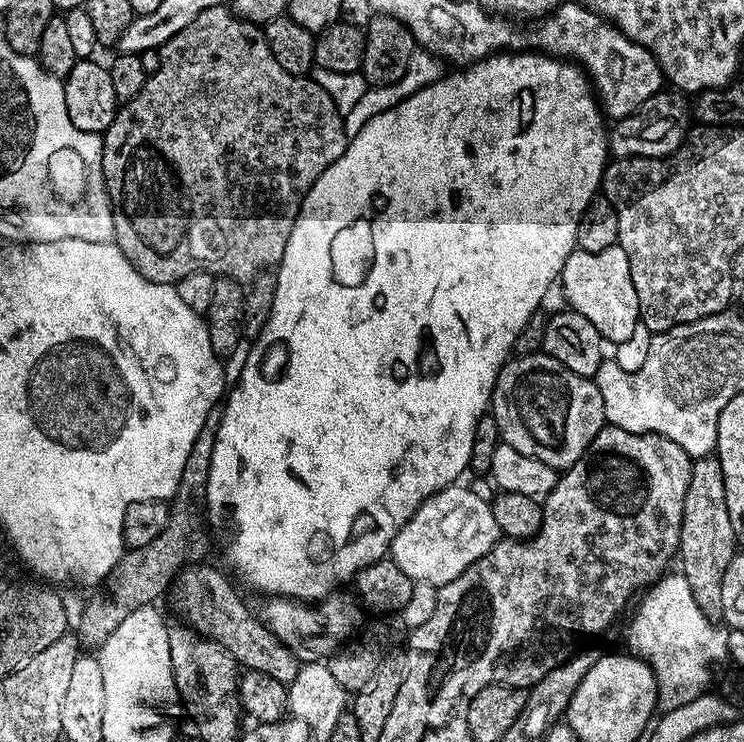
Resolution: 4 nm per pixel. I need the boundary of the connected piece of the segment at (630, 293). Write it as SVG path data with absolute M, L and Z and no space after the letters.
M613 246L597 252L574 251L570 258L566 258L558 284L564 287L567 307L582 314L582 318L586 318L586 322L590 322L590 326L594 326L594 330L598 330L600 337L609 345L626 342L626 338L634 334L634 326L640 323L640 303L634 290L634 278L630 278L626 250Z

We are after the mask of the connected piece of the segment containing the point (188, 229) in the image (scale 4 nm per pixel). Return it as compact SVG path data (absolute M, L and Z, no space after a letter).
M214 6L213 8L202 10L202 14L198 14L198 18L194 18L194 22L190 22L190 26L186 26L181 32L174 34L174 38L170 38L164 43L164 47L159 49L159 54L160 69L149 75L146 86L142 86L142 90L138 90L136 97L133 100L127 101L117 111L114 122L110 122L110 126L102 133L104 137L102 174L104 175L106 190L108 191L108 197L112 203L112 213L114 214L114 243L120 247L122 254L126 254L126 258L132 263L134 270L138 270L138 274L142 274L147 280L155 284L175 285L176 281L186 278L186 274L194 274L194 270L198 270L199 268L211 272L215 277L229 276L231 280L251 282L258 273L275 269L279 265L282 254L286 254L286 242L290 242L290 230L294 230L294 222L300 213L304 195L308 193L310 186L318 178L318 174L322 174L322 170L326 170L326 166L333 164L346 150L350 137L344 132L344 117L334 106L334 102L330 102L330 94L326 94L326 90L322 90L322 86L318 86L315 79L308 76L295 76L286 70L282 70L282 66L278 66L274 54L270 54L270 46L264 37L263 27L238 18L233 14L231 7Z

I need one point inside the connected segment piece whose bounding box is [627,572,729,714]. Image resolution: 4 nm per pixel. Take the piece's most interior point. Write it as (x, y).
(669, 632)

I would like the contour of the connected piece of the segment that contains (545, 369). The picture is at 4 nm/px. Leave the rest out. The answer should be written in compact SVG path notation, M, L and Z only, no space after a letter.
M543 351L530 356L516 356L505 363L496 375L496 385L492 387L490 414L496 420L503 443L557 470L574 466L574 462L582 458L590 442L594 442L594 438L606 426L602 394L595 379L574 374L574 370L566 370L562 362Z

